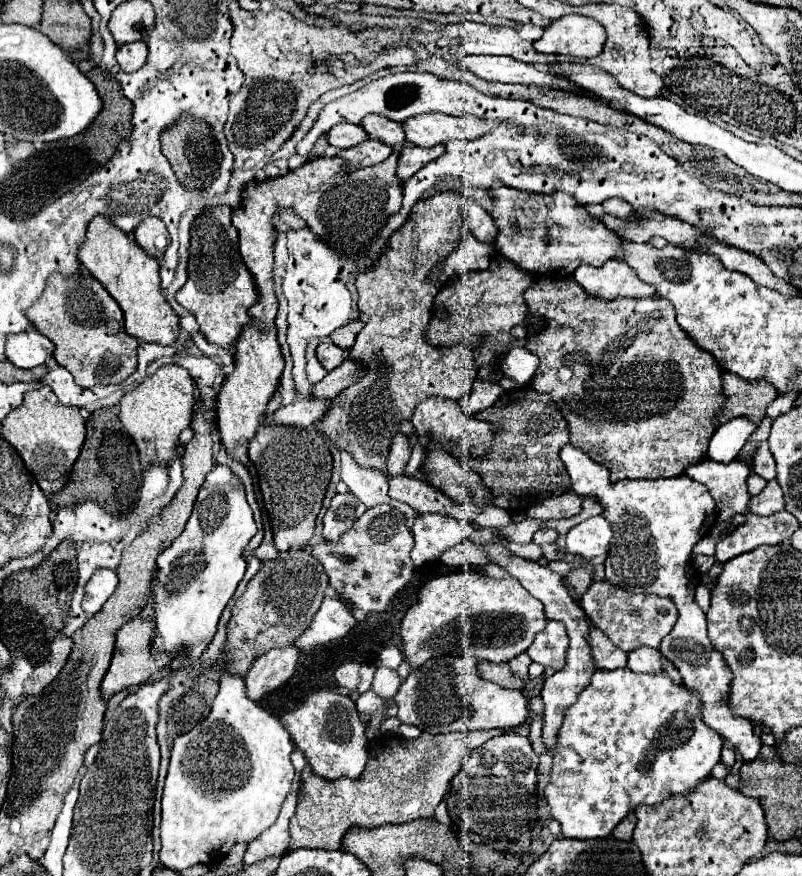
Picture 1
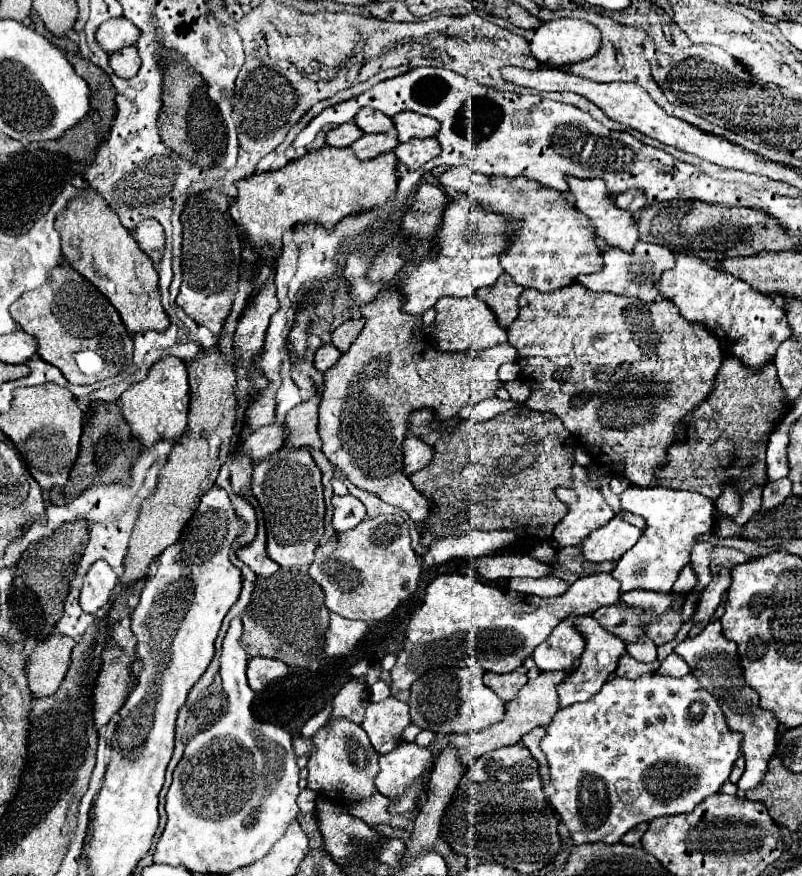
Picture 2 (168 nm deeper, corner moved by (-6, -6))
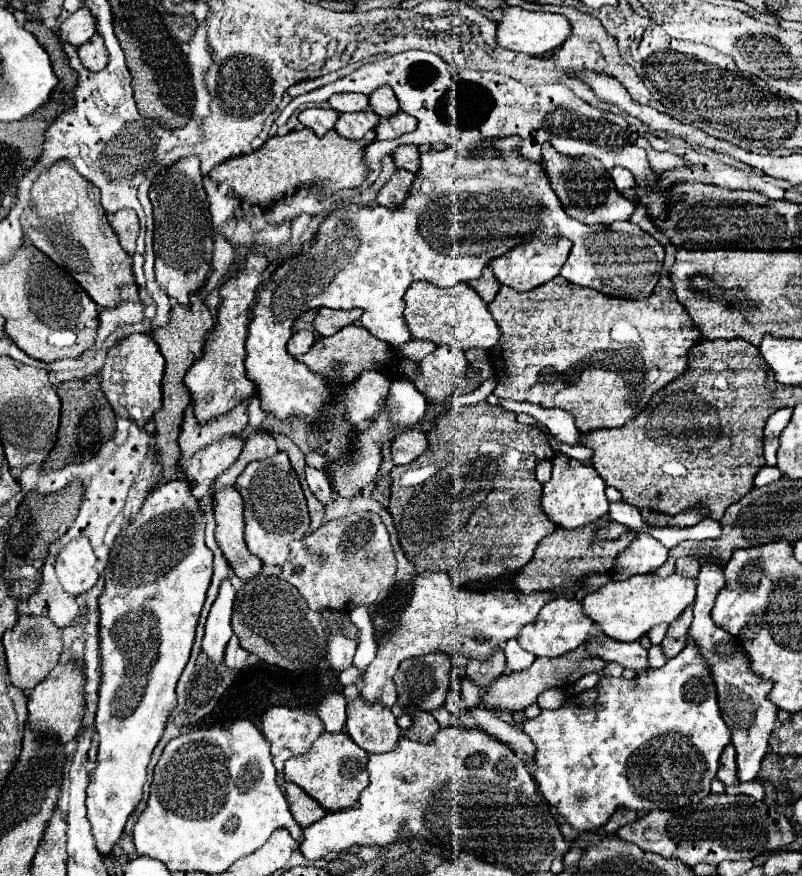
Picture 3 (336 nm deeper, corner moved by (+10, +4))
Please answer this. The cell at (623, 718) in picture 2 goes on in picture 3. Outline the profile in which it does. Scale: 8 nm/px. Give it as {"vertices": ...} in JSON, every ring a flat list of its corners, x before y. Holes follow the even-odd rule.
{"vertices":[[688,640,676,658,648,672,648,676,636,676,632,680,602,676,596,688,570,696,558,710,542,710,536,718,526,720,522,730,536,744,534,778,540,794,576,830,604,826,618,808,648,812,678,810,692,802,698,804,710,794,718,758,730,744,730,728,720,714,708,662,700,656,700,648,692,640]]}

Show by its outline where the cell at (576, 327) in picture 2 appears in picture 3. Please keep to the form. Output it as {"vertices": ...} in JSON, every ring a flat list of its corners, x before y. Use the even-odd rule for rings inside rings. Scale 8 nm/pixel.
{"vertices":[[556,276,528,292,502,286,488,308,500,328,500,340,496,348,488,352,498,376,494,394,516,402,568,410,580,432,618,428,632,420,646,408,654,392,684,374,688,350,700,340,700,332,690,322,688,312,684,312,684,306,680,306,676,296,666,288,656,288,654,294,644,300,624,300,604,296]]}

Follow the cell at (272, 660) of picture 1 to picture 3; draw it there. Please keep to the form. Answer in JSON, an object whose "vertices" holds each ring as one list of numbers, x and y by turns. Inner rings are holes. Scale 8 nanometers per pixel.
{"vertices":[[232,636,230,642,226,644,226,652,224,652,224,662,226,662,226,666,230,666,230,668,234,668,234,670,240,670,246,658,248,658,248,652,238,644,238,638]]}

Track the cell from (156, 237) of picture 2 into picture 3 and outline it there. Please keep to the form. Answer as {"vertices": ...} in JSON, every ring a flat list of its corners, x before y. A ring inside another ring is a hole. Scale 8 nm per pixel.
{"vertices":[[118,210,116,214,110,216,110,226,114,230,114,234,120,240,120,246,128,252,134,254,136,252,136,238,138,238,138,218,136,212,132,210]]}

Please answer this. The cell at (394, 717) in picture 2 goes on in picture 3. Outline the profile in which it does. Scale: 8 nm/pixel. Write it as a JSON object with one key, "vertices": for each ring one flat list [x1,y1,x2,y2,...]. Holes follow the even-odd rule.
{"vertices":[[360,696,348,708,346,728,350,738,368,754,390,752,400,738,396,716,380,704,366,704]]}

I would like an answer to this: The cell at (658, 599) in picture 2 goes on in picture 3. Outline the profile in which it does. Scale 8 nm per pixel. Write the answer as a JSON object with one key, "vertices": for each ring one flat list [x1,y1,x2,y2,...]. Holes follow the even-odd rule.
{"vertices":[[656,574,632,576,628,580,610,580,598,592,588,594,582,600,584,612,602,628,608,638,620,642,634,642,644,636,656,624,674,622,690,604,694,604,696,584,692,578,672,574,668,578,658,578]]}

